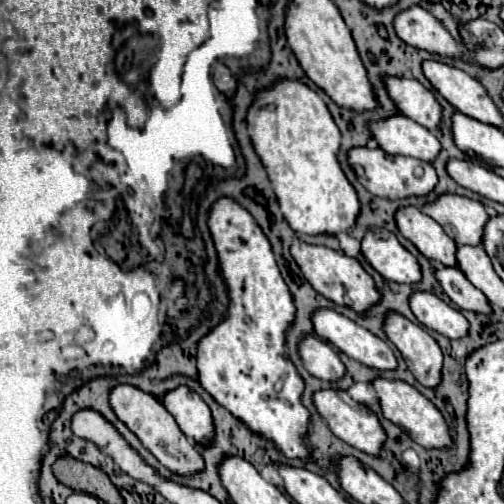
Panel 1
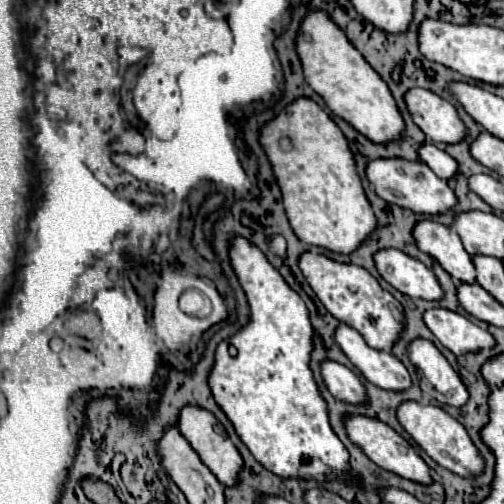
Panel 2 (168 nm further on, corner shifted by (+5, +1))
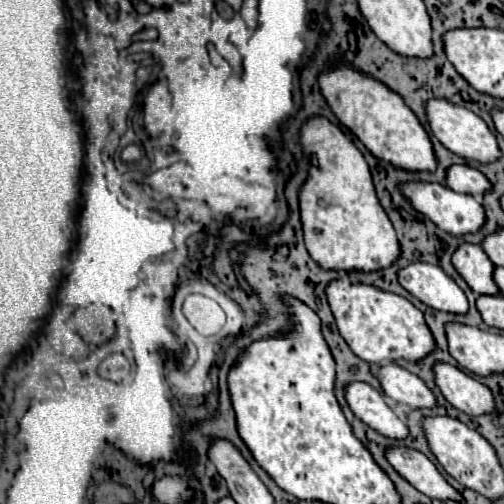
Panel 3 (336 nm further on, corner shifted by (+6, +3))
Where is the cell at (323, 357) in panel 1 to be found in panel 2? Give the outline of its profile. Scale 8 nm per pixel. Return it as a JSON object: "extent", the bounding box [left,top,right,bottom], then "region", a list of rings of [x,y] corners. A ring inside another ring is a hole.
{"extent":[320,358,366,404],"region":[[[326,358],[320,362],[320,370],[322,370],[326,388],[334,398],[350,402],[350,404],[360,404],[366,400],[366,390],[360,378],[344,364]]]}

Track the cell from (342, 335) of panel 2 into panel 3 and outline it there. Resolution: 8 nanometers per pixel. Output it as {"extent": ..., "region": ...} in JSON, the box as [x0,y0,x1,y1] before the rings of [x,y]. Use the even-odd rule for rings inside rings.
{"extent":[379,362,437,410],"region":[[[389,362],[387,366],[381,366],[379,372],[381,372],[381,386],[391,400],[405,404],[409,410],[437,406],[437,398],[433,390],[409,370]]]}

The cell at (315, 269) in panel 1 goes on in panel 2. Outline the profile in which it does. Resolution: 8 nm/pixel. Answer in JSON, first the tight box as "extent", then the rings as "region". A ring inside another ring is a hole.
{"extent":[298,252,404,350],"region":[[[304,252],[298,258],[298,266],[308,280],[310,288],[318,296],[318,300],[326,306],[326,310],[338,318],[340,322],[356,328],[368,346],[378,350],[390,350],[392,342],[398,338],[398,332],[404,326],[404,314],[400,302],[386,292],[378,280],[364,268],[354,264],[342,264],[336,260],[330,260],[322,254]]]}

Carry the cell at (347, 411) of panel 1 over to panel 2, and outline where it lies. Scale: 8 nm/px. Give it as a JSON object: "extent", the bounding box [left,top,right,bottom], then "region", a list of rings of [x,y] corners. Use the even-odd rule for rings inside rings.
{"extent":[342,414,432,484],"region":[[[354,414],[354,416],[344,416],[342,418],[344,422],[344,428],[348,432],[348,438],[374,462],[378,464],[380,468],[388,470],[388,472],[394,472],[402,478],[408,478],[408,480],[414,480],[414,482],[426,482],[430,484],[432,482],[432,476],[430,476],[430,470],[426,466],[426,462],[414,452],[414,448],[398,434],[394,432],[388,424],[380,422],[378,418],[370,418],[370,416],[364,416],[364,414]]]}

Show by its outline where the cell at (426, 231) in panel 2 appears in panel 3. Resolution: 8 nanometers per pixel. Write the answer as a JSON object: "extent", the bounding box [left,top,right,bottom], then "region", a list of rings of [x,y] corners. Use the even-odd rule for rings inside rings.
{"extent":[453,244,499,296],"region":[[[463,244],[453,254],[453,266],[471,286],[477,296],[497,296],[499,286],[493,280],[495,264],[489,260],[485,250],[475,244]]]}

